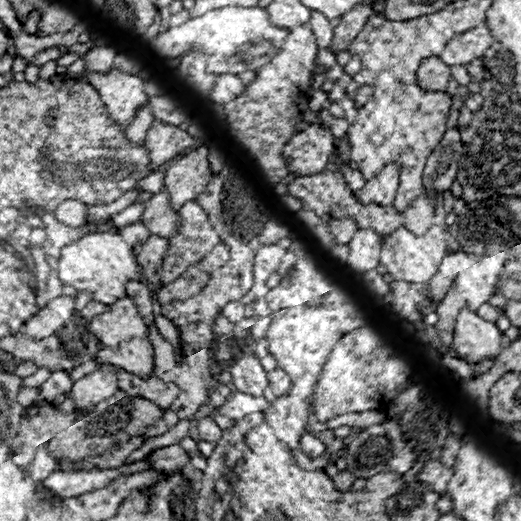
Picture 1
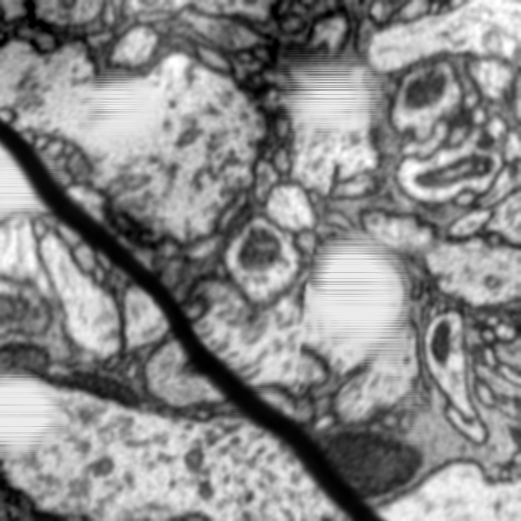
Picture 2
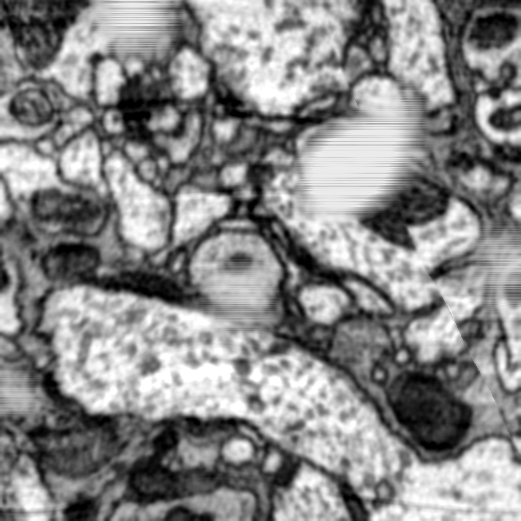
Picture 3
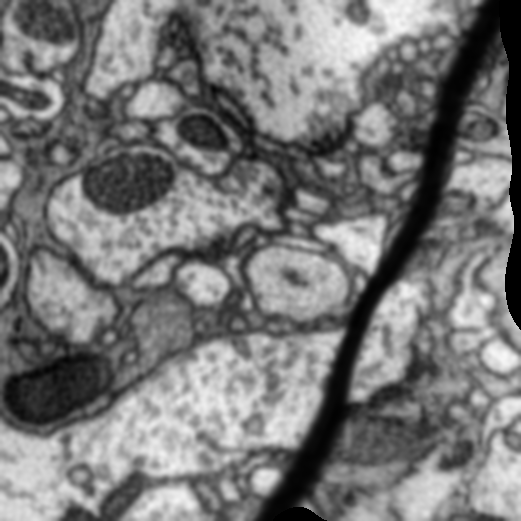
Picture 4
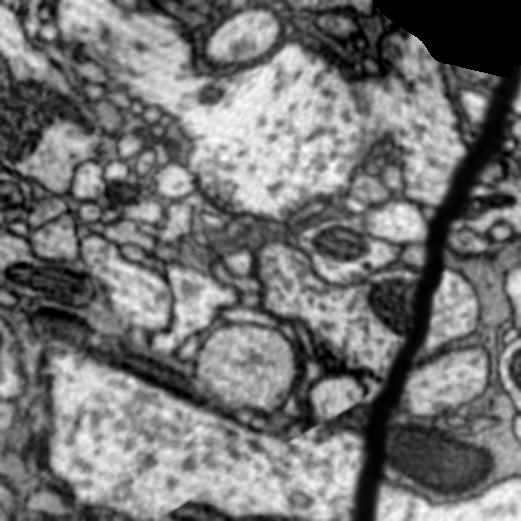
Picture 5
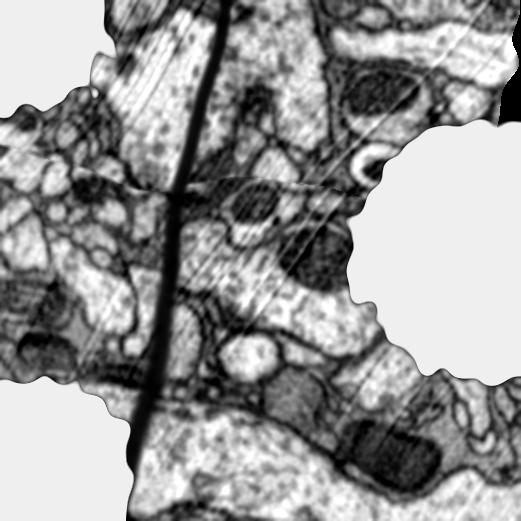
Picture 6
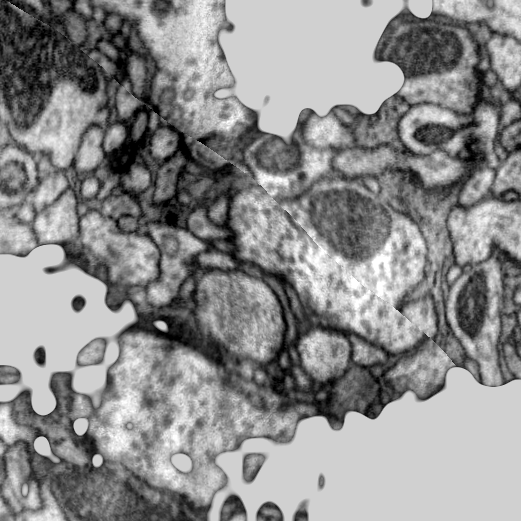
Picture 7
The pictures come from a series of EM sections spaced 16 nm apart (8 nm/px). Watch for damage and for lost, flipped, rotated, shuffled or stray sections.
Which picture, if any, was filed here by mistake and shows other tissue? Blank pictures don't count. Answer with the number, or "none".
1

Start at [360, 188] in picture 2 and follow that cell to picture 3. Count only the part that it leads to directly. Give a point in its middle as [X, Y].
[442, 122]

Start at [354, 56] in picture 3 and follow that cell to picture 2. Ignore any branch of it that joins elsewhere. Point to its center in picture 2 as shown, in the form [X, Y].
[266, 177]

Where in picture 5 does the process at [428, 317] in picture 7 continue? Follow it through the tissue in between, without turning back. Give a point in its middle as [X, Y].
[456, 378]

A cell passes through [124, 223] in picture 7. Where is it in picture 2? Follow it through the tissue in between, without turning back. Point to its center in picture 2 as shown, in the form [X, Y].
[87, 258]

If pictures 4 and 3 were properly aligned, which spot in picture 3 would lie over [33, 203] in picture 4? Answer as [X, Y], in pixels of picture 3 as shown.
[495, 230]

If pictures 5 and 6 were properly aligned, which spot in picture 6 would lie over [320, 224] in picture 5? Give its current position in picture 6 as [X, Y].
[240, 188]

